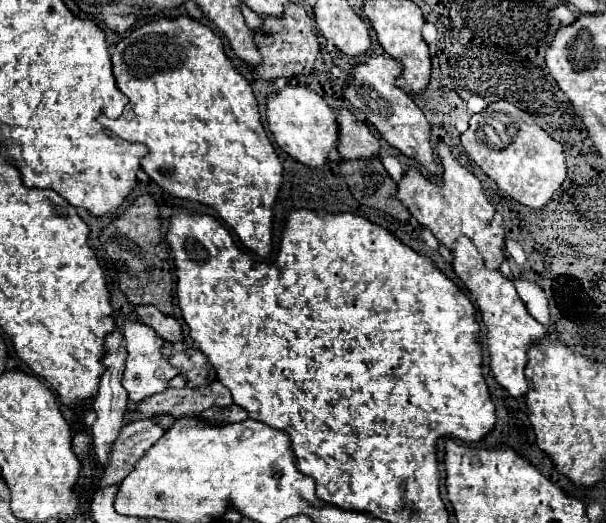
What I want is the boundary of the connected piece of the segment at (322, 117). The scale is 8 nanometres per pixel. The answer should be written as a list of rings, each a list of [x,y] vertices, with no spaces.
[[[286,85],[284,91],[268,97],[268,127],[278,147],[294,161],[306,165],[312,171],[326,167],[328,153],[338,147],[340,139],[340,129],[334,111],[312,89],[300,85]]]

